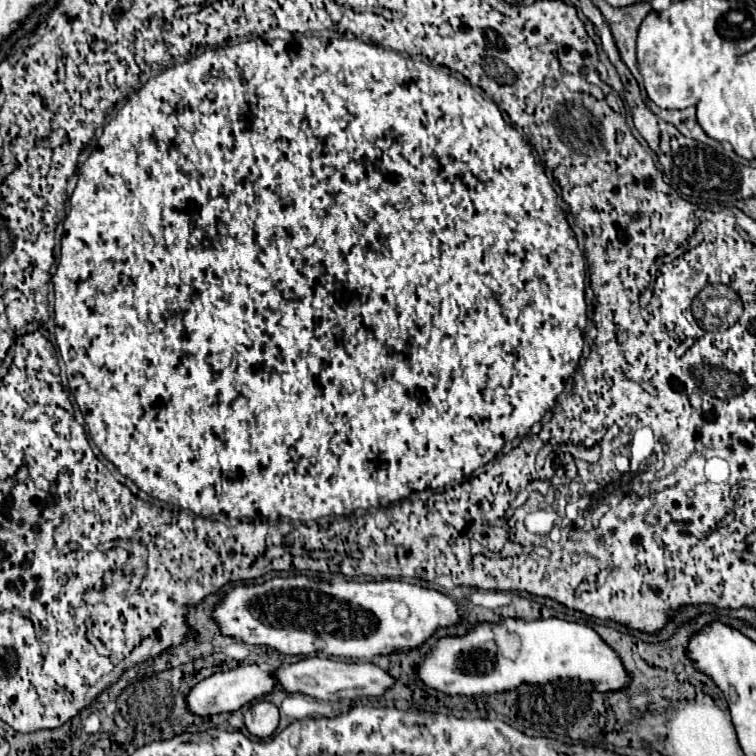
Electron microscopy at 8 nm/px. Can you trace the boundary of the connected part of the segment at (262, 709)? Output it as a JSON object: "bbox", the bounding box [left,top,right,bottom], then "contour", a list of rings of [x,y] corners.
{"bbox":[245,702,279,738],"contour":[[[255,702],[245,714],[247,730],[257,738],[269,738],[279,726],[279,708],[271,702]]]}

